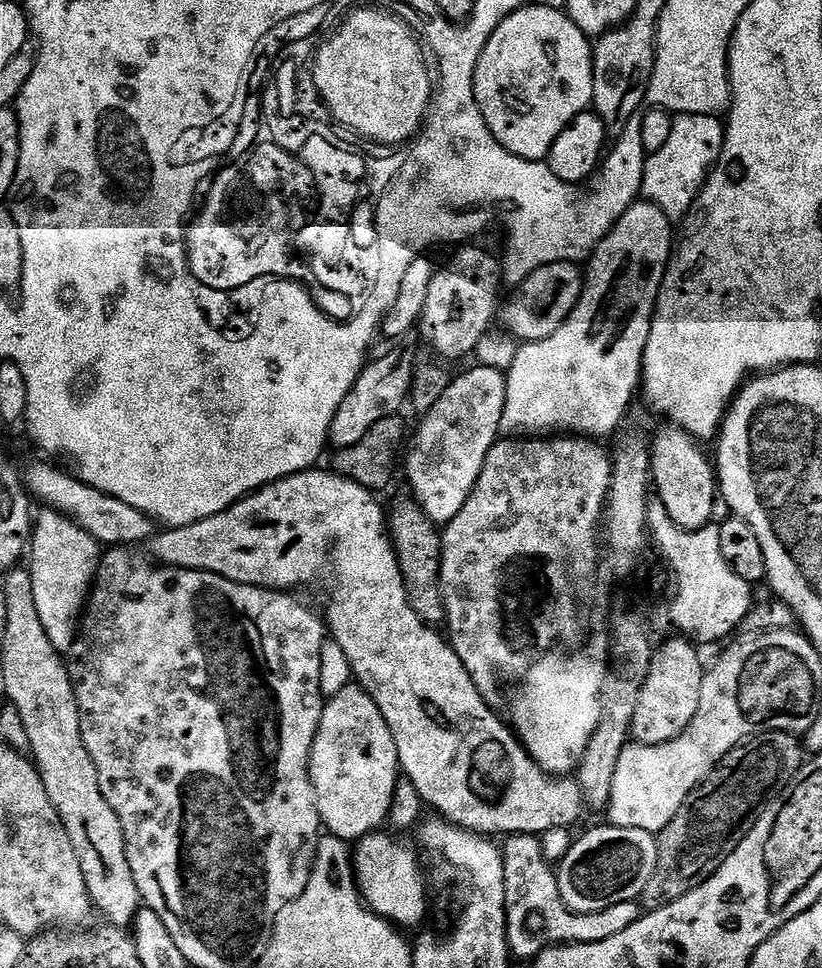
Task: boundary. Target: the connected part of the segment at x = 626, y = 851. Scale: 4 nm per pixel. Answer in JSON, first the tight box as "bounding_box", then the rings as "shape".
{"bounding_box":[556,828,656,914],"shape":[[[592,828],[585,836],[577,835],[572,849],[562,858],[556,881],[564,905],[577,914],[605,912],[618,902],[643,897],[646,882],[656,873],[656,836],[633,828]]]}

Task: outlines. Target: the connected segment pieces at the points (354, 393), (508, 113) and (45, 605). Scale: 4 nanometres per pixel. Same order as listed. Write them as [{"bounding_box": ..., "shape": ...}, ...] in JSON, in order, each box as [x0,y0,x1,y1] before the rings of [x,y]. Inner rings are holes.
[{"bounding_box":[328,342,414,449],"shape":[[[400,342],[389,350],[385,356],[376,361],[365,363],[364,369],[358,374],[354,386],[342,398],[342,406],[334,414],[334,422],[328,431],[328,438],[333,449],[354,446],[363,435],[367,434],[374,422],[382,422],[382,418],[395,416],[401,411],[400,407],[409,399],[414,379],[414,363],[412,352],[407,343]]]},{"bounding_box":[472,2,594,161],"shape":[[[535,2],[529,3],[527,6],[519,8],[514,14],[507,16],[498,26],[498,30],[494,30],[494,34],[490,34],[490,38],[478,58],[478,66],[474,70],[472,89],[476,95],[476,101],[480,107],[482,118],[486,122],[486,126],[492,131],[494,139],[506,151],[515,156],[521,156],[523,160],[543,161],[547,157],[548,151],[554,146],[558,134],[562,134],[562,130],[566,130],[568,123],[580,112],[589,111],[590,105],[592,104],[592,95],[594,94],[592,50],[593,45],[590,43],[589,37],[585,36],[584,32],[578,30],[578,26],[574,26],[572,19],[561,11],[561,9],[538,6]]]},{"bounding_box":[30,507,102,654],"shape":[[[49,507],[40,511],[35,513],[30,537],[34,607],[38,610],[38,618],[42,618],[46,638],[50,638],[57,652],[67,654],[76,641],[82,613],[96,578],[96,569],[100,567],[102,545],[81,524],[69,520],[63,512]]]}]

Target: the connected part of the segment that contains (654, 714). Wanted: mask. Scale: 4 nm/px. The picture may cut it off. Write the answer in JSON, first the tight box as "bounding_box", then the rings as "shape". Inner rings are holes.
{"bounding_box":[631,638,705,744],"shape":[[[687,638],[668,640],[652,654],[652,665],[646,674],[638,706],[634,706],[631,739],[637,744],[665,744],[682,734],[698,714],[705,665],[700,665],[697,645]]]}

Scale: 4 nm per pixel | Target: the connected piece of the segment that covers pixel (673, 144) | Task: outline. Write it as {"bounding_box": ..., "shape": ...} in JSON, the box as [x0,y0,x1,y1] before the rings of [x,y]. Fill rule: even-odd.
{"bounding_box":[640,114,725,222],"shape":[[[706,114],[677,115],[672,121],[670,138],[662,150],[651,153],[644,161],[644,177],[640,191],[647,203],[655,206],[663,219],[669,222],[683,221],[701,188],[708,181],[708,174],[720,159],[724,145],[725,125],[720,116]]]}

